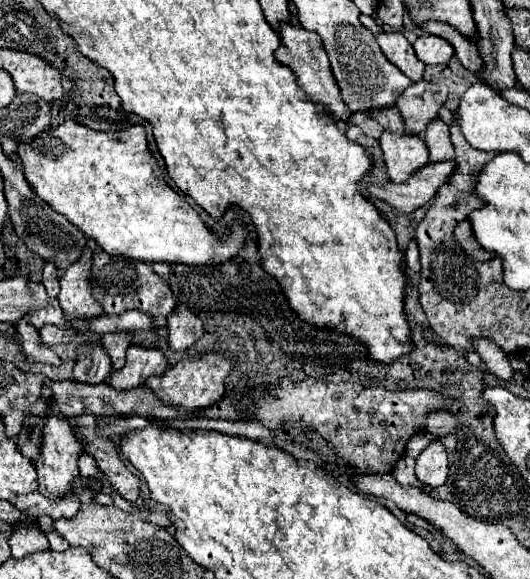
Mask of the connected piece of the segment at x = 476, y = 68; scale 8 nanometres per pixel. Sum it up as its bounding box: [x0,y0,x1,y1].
[421,22,483,74]

